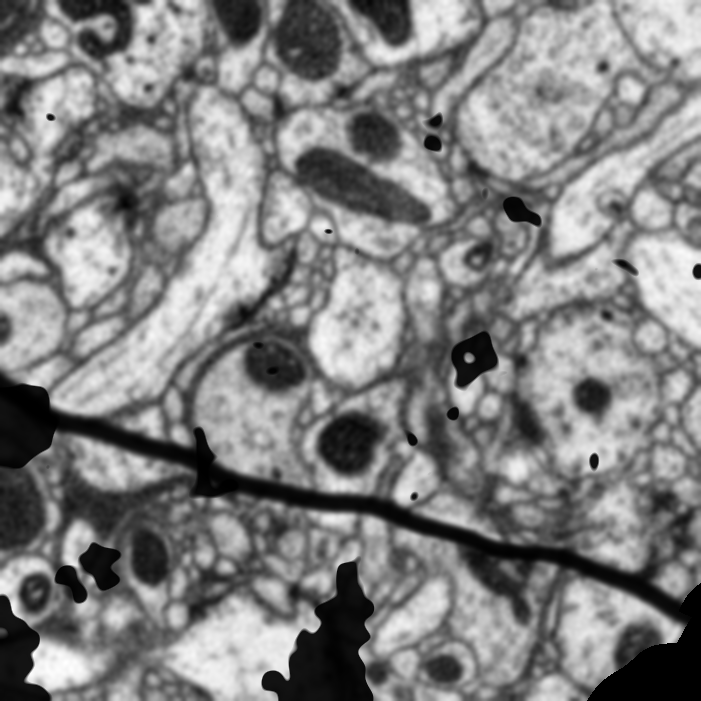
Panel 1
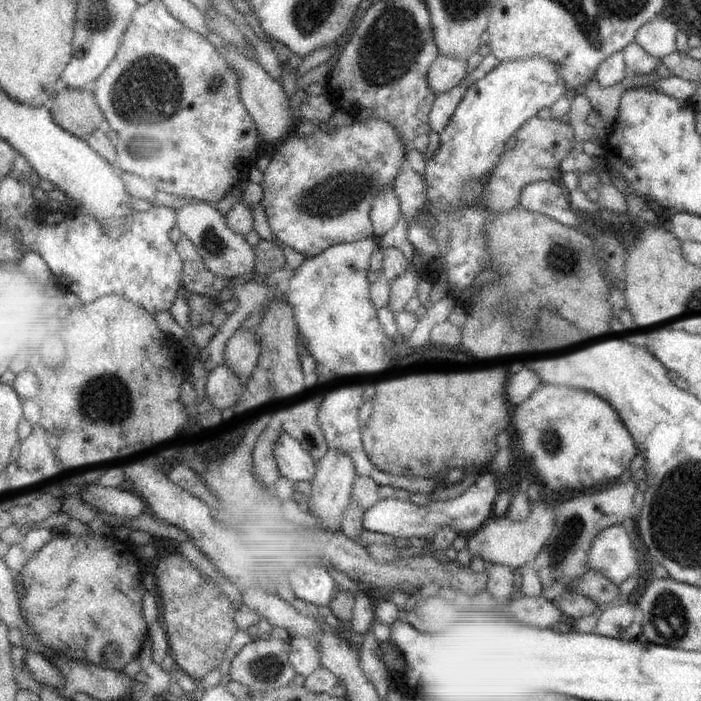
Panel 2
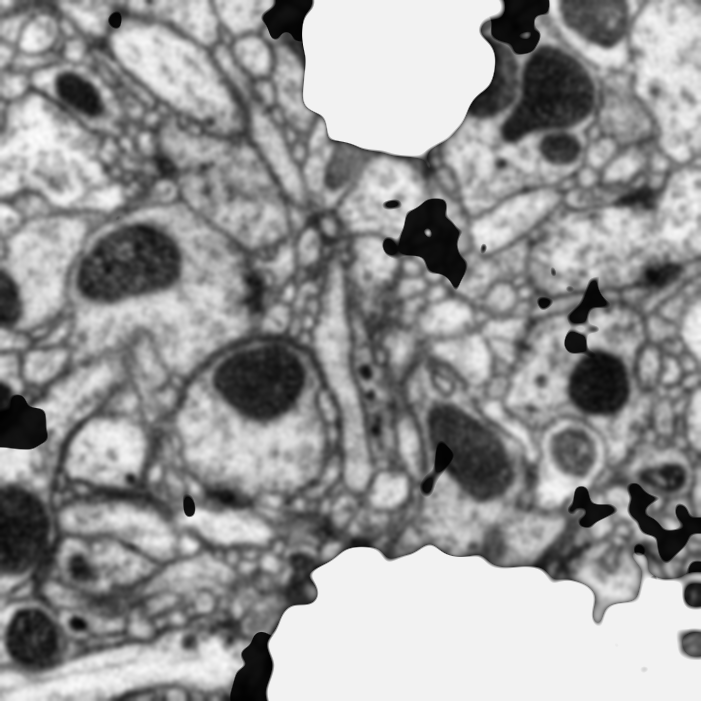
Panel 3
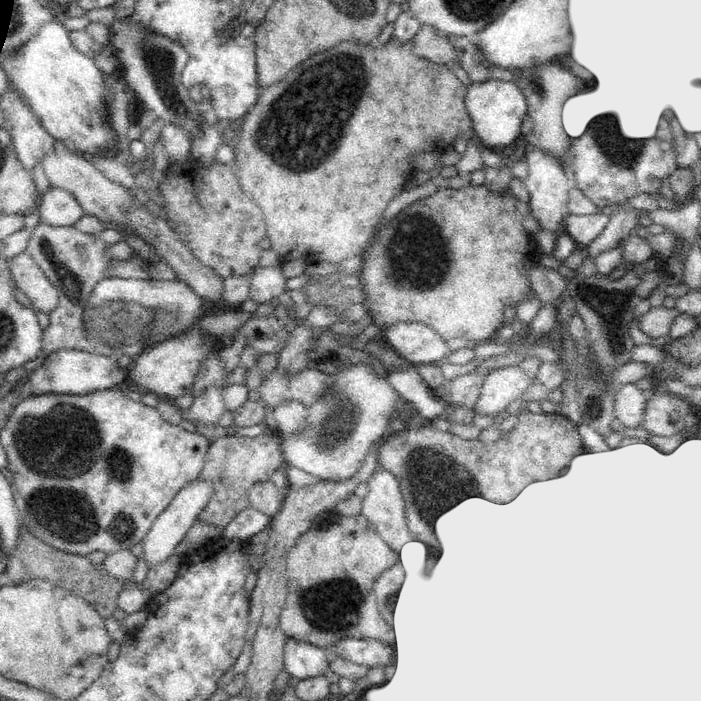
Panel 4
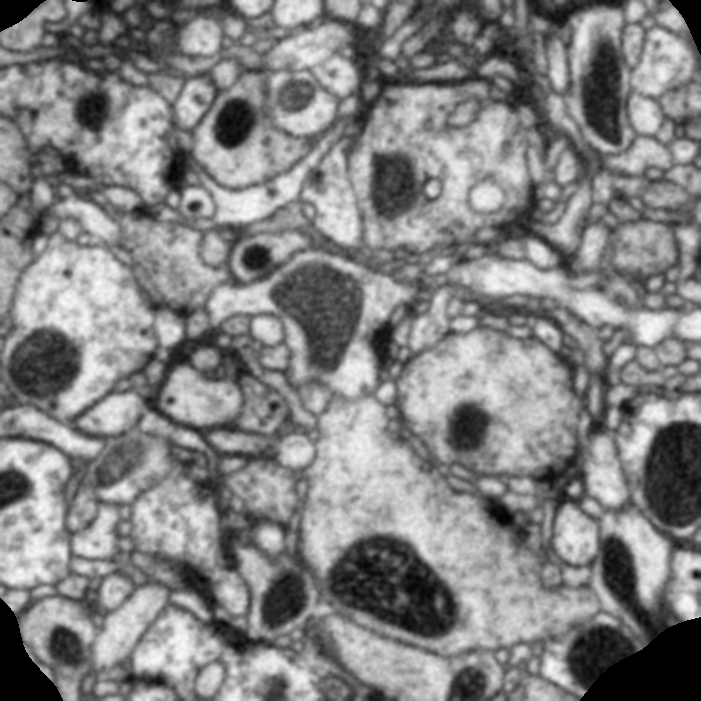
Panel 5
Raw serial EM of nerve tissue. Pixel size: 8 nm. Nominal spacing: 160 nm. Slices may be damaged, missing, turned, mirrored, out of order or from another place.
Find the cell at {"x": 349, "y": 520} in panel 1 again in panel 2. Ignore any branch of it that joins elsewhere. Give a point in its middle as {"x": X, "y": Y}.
{"x": 400, "y": 518}

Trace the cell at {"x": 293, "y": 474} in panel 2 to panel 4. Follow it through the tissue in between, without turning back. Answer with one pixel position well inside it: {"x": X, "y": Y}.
{"x": 501, "y": 385}

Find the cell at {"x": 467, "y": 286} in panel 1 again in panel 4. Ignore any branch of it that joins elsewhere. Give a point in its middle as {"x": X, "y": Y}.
{"x": 170, "y": 528}

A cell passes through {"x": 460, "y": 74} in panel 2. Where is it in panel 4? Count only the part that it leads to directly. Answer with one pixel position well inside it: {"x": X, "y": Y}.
{"x": 58, "y": 205}

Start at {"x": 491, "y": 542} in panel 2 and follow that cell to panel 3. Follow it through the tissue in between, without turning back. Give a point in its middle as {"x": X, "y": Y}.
{"x": 143, "y": 527}

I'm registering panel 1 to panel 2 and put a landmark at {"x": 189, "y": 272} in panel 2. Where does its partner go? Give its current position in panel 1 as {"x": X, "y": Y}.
{"x": 511, "y": 271}

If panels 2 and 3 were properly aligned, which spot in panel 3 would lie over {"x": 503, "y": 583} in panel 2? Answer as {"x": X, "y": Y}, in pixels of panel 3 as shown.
{"x": 195, "y": 589}

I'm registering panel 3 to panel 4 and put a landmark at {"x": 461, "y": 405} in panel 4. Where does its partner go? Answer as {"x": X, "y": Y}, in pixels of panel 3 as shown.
{"x": 386, "y": 468}

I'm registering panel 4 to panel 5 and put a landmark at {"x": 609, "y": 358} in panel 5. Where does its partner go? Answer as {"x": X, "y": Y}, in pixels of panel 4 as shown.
{"x": 593, "y": 258}

